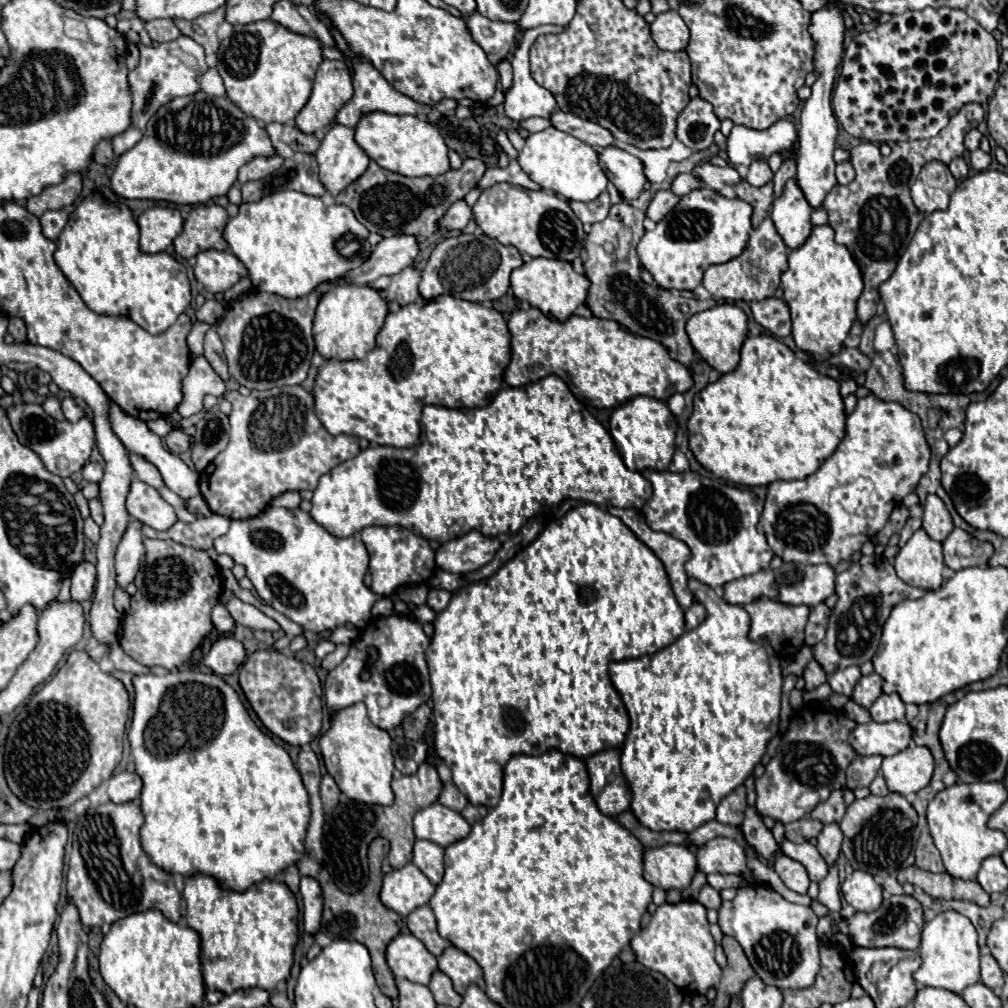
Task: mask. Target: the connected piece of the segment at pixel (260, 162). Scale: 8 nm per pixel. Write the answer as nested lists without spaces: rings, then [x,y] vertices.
[[[272,155],[272,157],[256,157],[252,161],[248,161],[240,173],[238,173],[238,183],[248,183],[248,181],[258,181],[264,179],[268,175],[272,175],[274,171],[280,169],[282,165],[282,157],[280,155]]]

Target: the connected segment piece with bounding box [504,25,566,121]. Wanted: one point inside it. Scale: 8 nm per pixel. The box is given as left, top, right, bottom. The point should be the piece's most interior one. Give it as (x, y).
(525, 98)

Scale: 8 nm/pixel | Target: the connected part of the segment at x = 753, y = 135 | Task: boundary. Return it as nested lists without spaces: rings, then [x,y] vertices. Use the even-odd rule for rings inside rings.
[[[780,119],[764,131],[734,125],[726,139],[728,161],[734,167],[748,167],[752,159],[768,159],[776,151],[788,151],[792,139],[796,139],[796,129],[788,119]]]

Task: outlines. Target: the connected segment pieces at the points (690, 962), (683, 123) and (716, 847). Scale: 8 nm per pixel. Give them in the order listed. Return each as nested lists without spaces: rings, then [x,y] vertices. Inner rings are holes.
[[[680,901],[676,905],[664,903],[658,907],[648,927],[634,935],[630,947],[644,967],[660,971],[684,993],[704,995],[720,981],[722,969],[714,961],[714,939],[710,935],[710,923],[706,919],[706,909],[698,901]]]
[[[694,97],[678,115],[678,141],[692,151],[708,149],[714,143],[714,133],[720,129],[712,105],[702,97]]]
[[[716,837],[704,843],[698,853],[698,869],[708,873],[746,873],[746,853],[744,849],[728,839]]]

